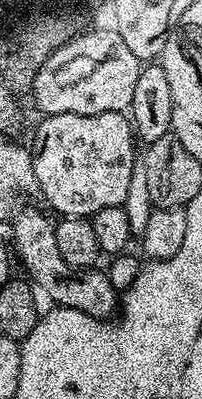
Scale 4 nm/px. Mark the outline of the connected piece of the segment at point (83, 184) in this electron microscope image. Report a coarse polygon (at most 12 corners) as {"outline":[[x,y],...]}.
{"outline":[[120,111],[41,120],[34,183],[62,217],[121,207],[136,132]]}

